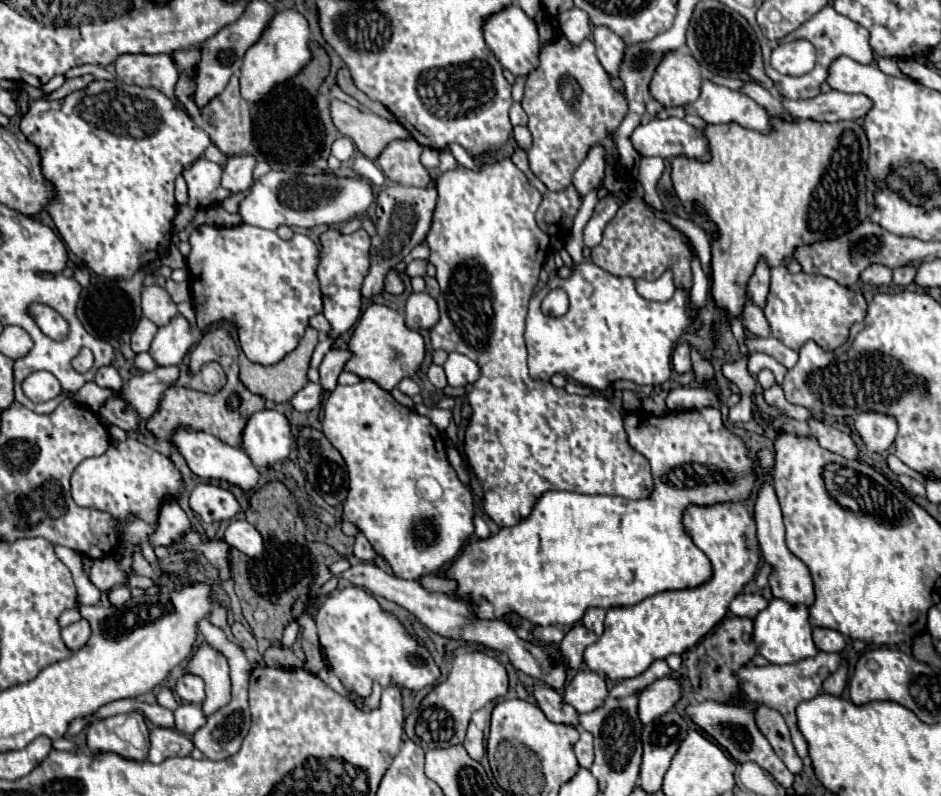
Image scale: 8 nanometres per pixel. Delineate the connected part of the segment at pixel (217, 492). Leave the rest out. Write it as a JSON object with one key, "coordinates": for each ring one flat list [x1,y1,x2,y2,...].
{"coordinates":[[198,484,190,494,190,508,204,522,232,520,240,514,240,504,236,498,218,486]]}

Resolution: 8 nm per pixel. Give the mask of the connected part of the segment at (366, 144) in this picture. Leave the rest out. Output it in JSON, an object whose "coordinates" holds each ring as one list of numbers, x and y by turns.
{"coordinates":[[332,100,334,126,348,138,354,140,356,148,370,160,376,160,380,152,392,140,404,140,410,134,398,122,388,122,372,112,362,112,340,100]]}

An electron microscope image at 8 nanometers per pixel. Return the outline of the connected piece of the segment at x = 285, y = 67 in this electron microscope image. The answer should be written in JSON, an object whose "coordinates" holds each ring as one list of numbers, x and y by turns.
{"coordinates":[[296,10,276,12,274,18,270,20,266,32,262,34,262,38,254,46,250,46,244,56,242,74,240,74,240,86,242,86,244,100,248,100,250,104,256,104,256,102,264,100,264,96,268,96,268,92,272,92,272,88,276,88,278,84,284,84,284,80,290,80,292,76,296,76,300,72,300,68,304,68,304,64,308,64,308,60,310,60,308,36,310,36,308,22,300,12,296,12]]}

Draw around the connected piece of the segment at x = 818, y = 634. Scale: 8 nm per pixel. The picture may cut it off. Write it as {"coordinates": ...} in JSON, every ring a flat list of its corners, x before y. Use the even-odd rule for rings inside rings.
{"coordinates":[[814,628,812,636,814,636,816,648,822,652,842,652,846,646,844,636,830,628]]}

